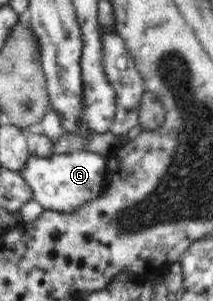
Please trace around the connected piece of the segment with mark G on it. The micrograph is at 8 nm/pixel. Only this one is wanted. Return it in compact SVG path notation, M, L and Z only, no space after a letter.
M72 151L71 153L52 155L48 158L30 155L19 175L30 185L36 202L39 202L44 209L71 213L85 202L94 200L101 195L106 184L107 163L106 157L90 151Z

